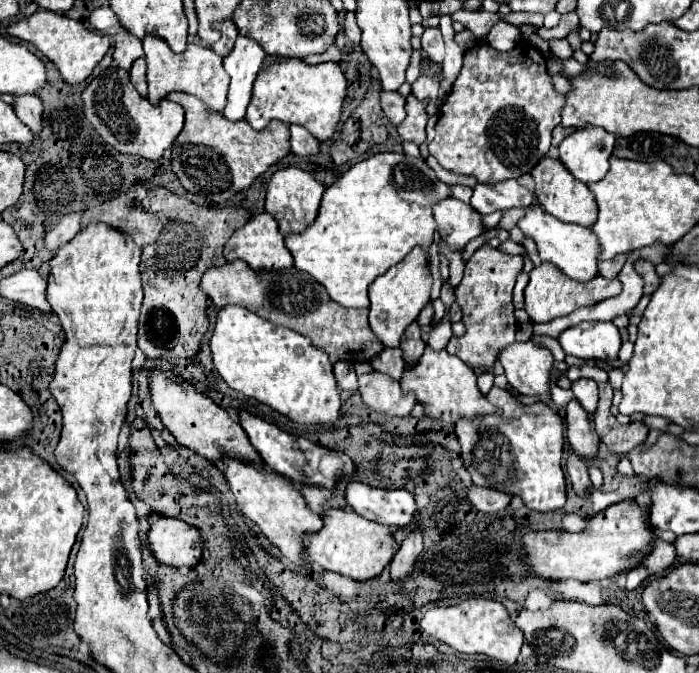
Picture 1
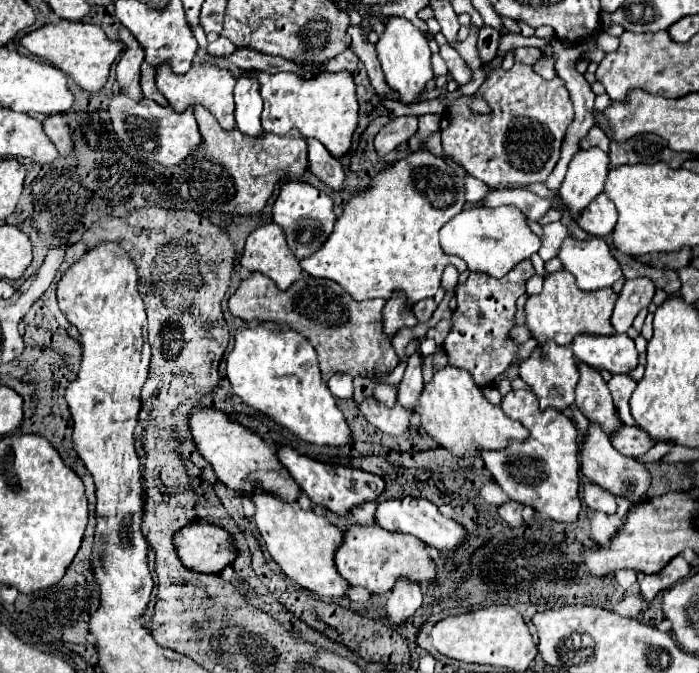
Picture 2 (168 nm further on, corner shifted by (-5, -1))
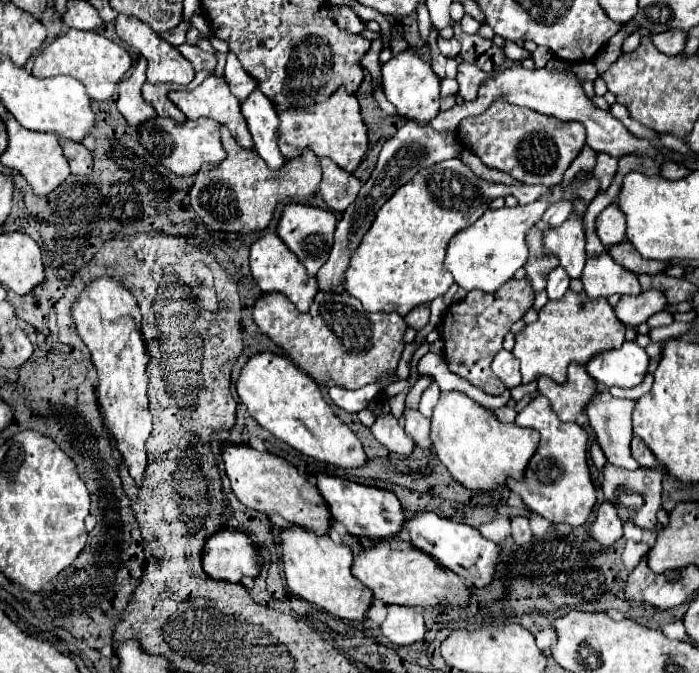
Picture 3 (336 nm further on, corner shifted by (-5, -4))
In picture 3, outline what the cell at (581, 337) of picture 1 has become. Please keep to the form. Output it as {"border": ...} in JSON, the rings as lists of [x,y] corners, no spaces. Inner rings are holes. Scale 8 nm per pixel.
{"border":[[[624,341],[622,347],[598,353],[586,363],[586,371],[606,387],[636,387],[642,383],[648,369],[648,355],[632,341]]]}

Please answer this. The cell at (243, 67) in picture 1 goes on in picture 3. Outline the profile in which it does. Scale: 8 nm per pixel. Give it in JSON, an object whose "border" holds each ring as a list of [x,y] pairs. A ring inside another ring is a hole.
{"border":[[[252,91],[250,97],[242,103],[242,115],[252,135],[254,151],[268,163],[270,169],[282,167],[284,157],[276,145],[278,115],[274,105],[270,105],[270,99],[262,91]]]}

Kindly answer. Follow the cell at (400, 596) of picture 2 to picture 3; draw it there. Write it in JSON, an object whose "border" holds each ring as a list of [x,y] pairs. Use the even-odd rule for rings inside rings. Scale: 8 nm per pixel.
{"border":[[[388,605],[388,617],[380,631],[392,645],[410,645],[424,639],[422,609],[410,605]]]}

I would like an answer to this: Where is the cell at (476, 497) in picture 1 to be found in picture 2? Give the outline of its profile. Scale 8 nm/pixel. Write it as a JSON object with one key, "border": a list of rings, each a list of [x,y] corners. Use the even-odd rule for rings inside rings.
{"border":[[[508,502],[508,504],[502,504],[498,508],[498,514],[502,520],[506,520],[510,526],[522,526],[524,520],[522,520],[522,504],[518,502]]]}

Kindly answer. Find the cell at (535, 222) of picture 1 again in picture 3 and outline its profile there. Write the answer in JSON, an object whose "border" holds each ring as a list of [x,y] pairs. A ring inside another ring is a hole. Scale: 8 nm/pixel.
{"border":[[[610,253],[594,255],[586,259],[586,267],[580,277],[584,291],[590,299],[618,295],[638,295],[642,289],[638,285],[638,277],[618,265]]]}

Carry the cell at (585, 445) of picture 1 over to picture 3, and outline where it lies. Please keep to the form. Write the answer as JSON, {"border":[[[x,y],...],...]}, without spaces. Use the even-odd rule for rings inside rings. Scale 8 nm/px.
{"border":[[[606,463],[604,469],[602,469],[602,491],[604,491],[604,497],[618,509],[618,515],[620,515],[622,521],[632,521],[638,527],[656,529],[656,525],[658,525],[656,511],[662,507],[660,505],[662,475],[664,475],[662,465],[658,465],[654,469],[626,471],[626,469],[620,469],[620,467]]]}

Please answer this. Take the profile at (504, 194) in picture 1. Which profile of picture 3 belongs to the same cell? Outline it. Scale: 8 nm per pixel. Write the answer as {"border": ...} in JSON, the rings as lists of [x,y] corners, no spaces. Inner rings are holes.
{"border":[[[560,201],[558,205],[550,205],[550,209],[546,209],[546,213],[542,215],[542,221],[548,225],[560,225],[562,221],[568,219],[570,213],[572,213],[572,203]]]}

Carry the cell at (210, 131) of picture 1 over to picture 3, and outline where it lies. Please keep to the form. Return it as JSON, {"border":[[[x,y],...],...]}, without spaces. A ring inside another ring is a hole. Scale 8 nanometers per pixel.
{"border":[[[220,125],[220,139],[226,149],[226,159],[218,165],[202,165],[190,189],[190,205],[210,229],[240,233],[266,229],[278,203],[306,199],[318,189],[322,171],[314,153],[302,153],[302,157],[286,159],[282,169],[270,169],[256,151],[240,147],[224,125]]]}

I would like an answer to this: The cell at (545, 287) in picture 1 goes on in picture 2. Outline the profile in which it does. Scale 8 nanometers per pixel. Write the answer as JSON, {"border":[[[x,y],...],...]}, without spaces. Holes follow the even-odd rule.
{"border":[[[554,272],[544,278],[544,290],[526,300],[526,328],[530,336],[536,338],[538,346],[546,340],[554,340],[558,346],[572,344],[578,334],[594,334],[594,336],[612,336],[616,334],[610,316],[614,310],[618,294],[612,288],[602,288],[596,292],[582,292],[576,286],[576,280],[570,272]]]}

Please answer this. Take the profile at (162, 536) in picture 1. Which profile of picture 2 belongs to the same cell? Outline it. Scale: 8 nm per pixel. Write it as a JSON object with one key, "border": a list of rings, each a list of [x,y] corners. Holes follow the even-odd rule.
{"border":[[[194,522],[174,536],[182,564],[194,572],[220,574],[236,558],[234,538],[228,530]]]}

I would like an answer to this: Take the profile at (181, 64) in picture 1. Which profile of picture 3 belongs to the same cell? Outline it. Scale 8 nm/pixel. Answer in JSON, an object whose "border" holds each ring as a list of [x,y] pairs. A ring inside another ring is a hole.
{"border":[[[208,75],[196,89],[180,89],[180,91],[170,91],[168,93],[170,101],[188,117],[188,119],[200,119],[200,117],[208,117],[214,119],[222,125],[226,125],[232,133],[232,137],[238,141],[238,145],[252,149],[252,139],[246,127],[246,121],[240,113],[240,101],[230,93],[230,87],[226,83],[224,77],[216,77],[216,75]]]}

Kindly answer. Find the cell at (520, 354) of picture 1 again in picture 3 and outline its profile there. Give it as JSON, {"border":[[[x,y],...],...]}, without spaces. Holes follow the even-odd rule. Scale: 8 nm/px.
{"border":[[[570,365],[566,385],[558,385],[556,381],[550,381],[550,377],[538,377],[536,383],[540,395],[550,401],[552,411],[562,421],[574,421],[598,391],[598,383],[586,373],[582,365]]]}

